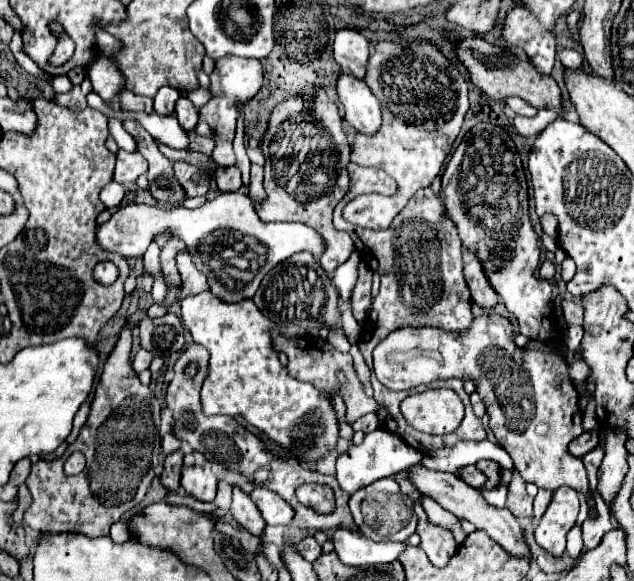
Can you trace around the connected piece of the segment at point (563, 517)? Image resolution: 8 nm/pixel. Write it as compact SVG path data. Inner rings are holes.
M559 488L553 492L553 500L535 528L535 542L555 558L565 552L565 536L575 524L579 514L579 498L573 488Z

